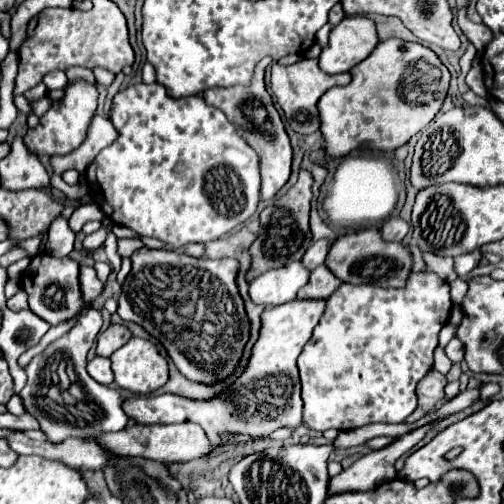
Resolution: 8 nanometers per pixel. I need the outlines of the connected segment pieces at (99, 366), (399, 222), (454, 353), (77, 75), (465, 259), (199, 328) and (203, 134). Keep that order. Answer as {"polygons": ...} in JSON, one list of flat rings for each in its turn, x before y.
{"polygons":[[[94,357,88,363,88,373,90,373,92,379,96,379,102,385,112,385,114,383,114,375,112,375,112,369,110,369,110,359,106,359,106,357]],[[390,217,382,225,382,237,388,241,402,241,410,231,410,225,400,217]],[[454,335,452,339,450,339,450,343,446,345,446,355,450,357,450,361,454,361,454,363,458,363,458,361,462,361,464,359,464,347,462,347,462,343,460,343,460,339]],[[70,67,68,71,66,71,66,77,68,79,86,79,86,81,94,81,94,75,92,75,92,71,88,69,88,67]],[[472,251,472,253,468,253,468,255,456,257,456,259,454,259,454,269,456,269,456,273,458,273,458,275,466,275,468,271,472,271,472,269,478,265,480,257,482,257,480,251]],[[144,247,132,255,132,271,122,285,122,295,118,299,118,315,124,321,138,323,152,337,156,337,184,377,196,383,214,385,234,373,250,339,250,321,244,311,244,301,238,293,236,277,236,259,196,259,182,251,156,251]],[[138,83,138,85,130,85,126,87,124,91,116,93,114,97,114,105,112,105,112,115,110,115,110,121,114,123,114,127,118,129,118,139,102,149,98,153,98,157,90,163,90,167,86,169,86,183,88,183,88,191,90,191,90,197,92,201,102,209,102,213,114,221,116,225,124,225,124,227,130,227,134,229,138,235,142,237,156,237,164,243,168,243,170,249,180,249,182,245,186,243,208,243,208,241,214,241,226,233,230,233,232,229,236,229,238,225,242,225,258,207,258,201,260,201,260,169,258,169,258,155,252,151,252,147,236,133,236,129,232,127,232,123,226,119,226,115,216,109,216,107,210,107,204,103,202,97,198,95,192,95,192,97,180,97,180,99,174,99,174,97,168,97,164,87,160,87,158,83,152,83,152,85,144,85,144,83]]]}

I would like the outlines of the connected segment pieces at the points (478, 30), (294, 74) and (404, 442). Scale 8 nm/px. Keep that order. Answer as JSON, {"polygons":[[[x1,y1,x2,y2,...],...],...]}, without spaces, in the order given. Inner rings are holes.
{"polygons":[[[468,3,458,9,458,24,468,40,475,46,477,52,479,51,479,57,481,57,486,45,492,40,492,32,486,26,473,24,466,16,467,8]],[[300,59,298,63,294,65,278,65,278,63,272,63,272,69,270,69,272,77,270,77,270,87,272,87,272,93,276,95,276,101,278,105,282,107,284,111,284,117,286,121,290,123,290,127,296,131,296,133,302,133,302,135,310,135,310,133,316,133,320,129,320,115,318,115,318,99,332,87,336,85,348,85,352,75,350,73,336,73,336,75,330,75,326,71,322,71,318,67,318,59]],[[426,425,426,427,420,427,412,433,408,433,408,435,402,435,392,445,360,457,356,463,352,463,342,473,330,477,328,497,340,495,340,493,370,491,370,489,376,489,384,481,392,481,396,475,396,469,394,469,396,459,400,455,404,455,408,449,412,449,430,427,432,425]]]}

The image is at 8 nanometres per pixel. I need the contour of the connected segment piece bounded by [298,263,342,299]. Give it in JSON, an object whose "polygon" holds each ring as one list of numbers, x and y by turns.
{"polygon":[[322,263,312,271,308,285,298,291,298,299,328,299,332,291,340,287,340,283,342,281,336,279,336,275,332,275,332,271,328,271,328,267]]}

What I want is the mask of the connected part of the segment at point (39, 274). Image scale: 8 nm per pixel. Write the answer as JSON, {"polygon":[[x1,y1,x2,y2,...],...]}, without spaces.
{"polygon":[[40,253,36,255,24,277,22,277,22,285,24,285,24,291,28,293,28,305,30,305,30,311,40,315,40,319,44,319,46,323,50,323,52,327,62,323,62,321,70,321,74,319,84,307,88,307,88,303,84,301,82,297,82,291,80,291,80,265,70,259,70,257,50,257,46,253]]}

